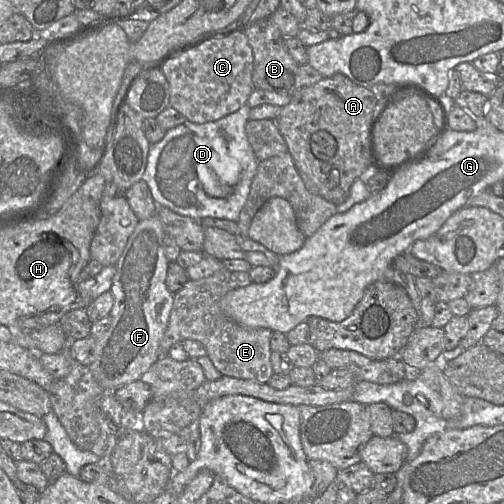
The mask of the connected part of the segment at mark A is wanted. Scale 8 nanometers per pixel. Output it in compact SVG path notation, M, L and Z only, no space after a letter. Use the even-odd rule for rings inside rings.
M338 73L302 87L292 95L290 103L281 107L281 112L275 119L276 124L310 192L339 205L348 197L353 182L372 172L369 167L369 135L376 115L376 105L377 98L370 88L358 85L344 74Z

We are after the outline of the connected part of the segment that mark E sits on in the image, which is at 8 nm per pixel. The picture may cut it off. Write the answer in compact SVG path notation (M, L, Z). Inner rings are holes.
M225 268L209 277L188 280L173 294L173 306L160 342L159 357L167 356L174 344L191 339L204 346L207 357L223 376L267 383L274 373L270 361L270 339L273 331L268 328L241 326L225 316L220 308L221 299L229 291L251 283L249 273L229 271Z

